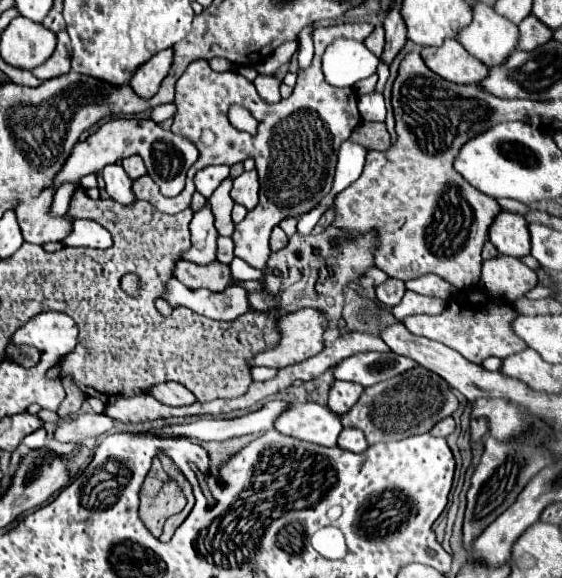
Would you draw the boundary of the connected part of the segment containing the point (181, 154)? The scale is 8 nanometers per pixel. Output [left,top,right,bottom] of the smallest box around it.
[54,118,198,196]

